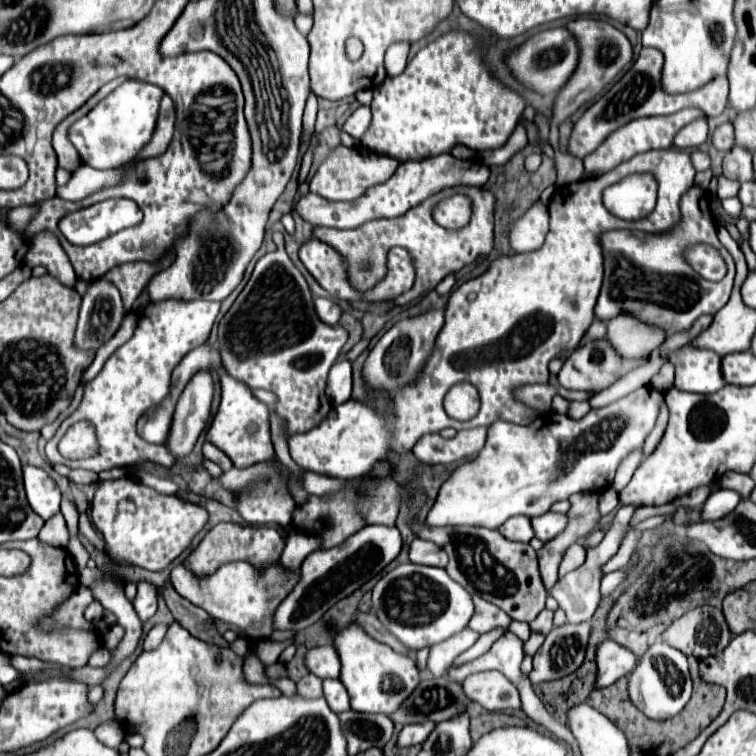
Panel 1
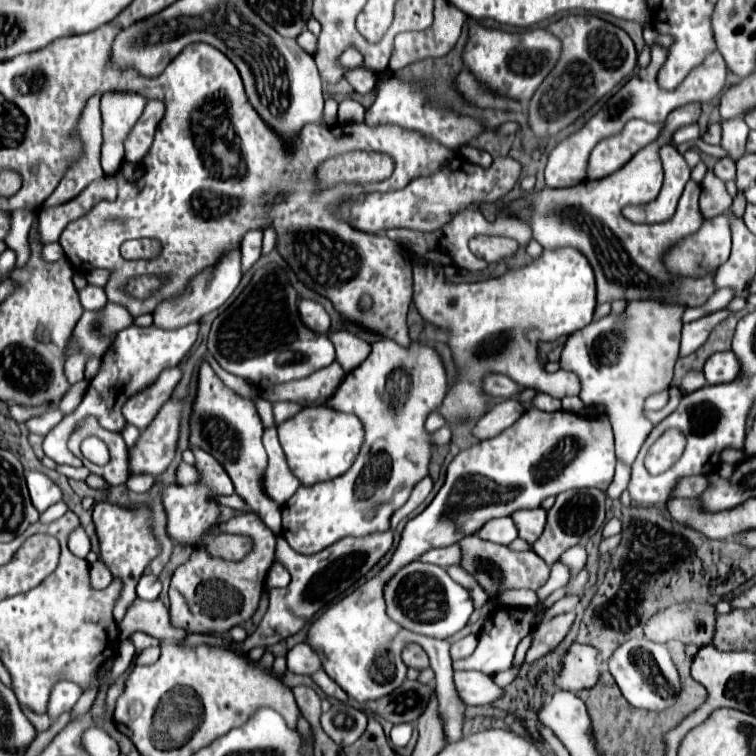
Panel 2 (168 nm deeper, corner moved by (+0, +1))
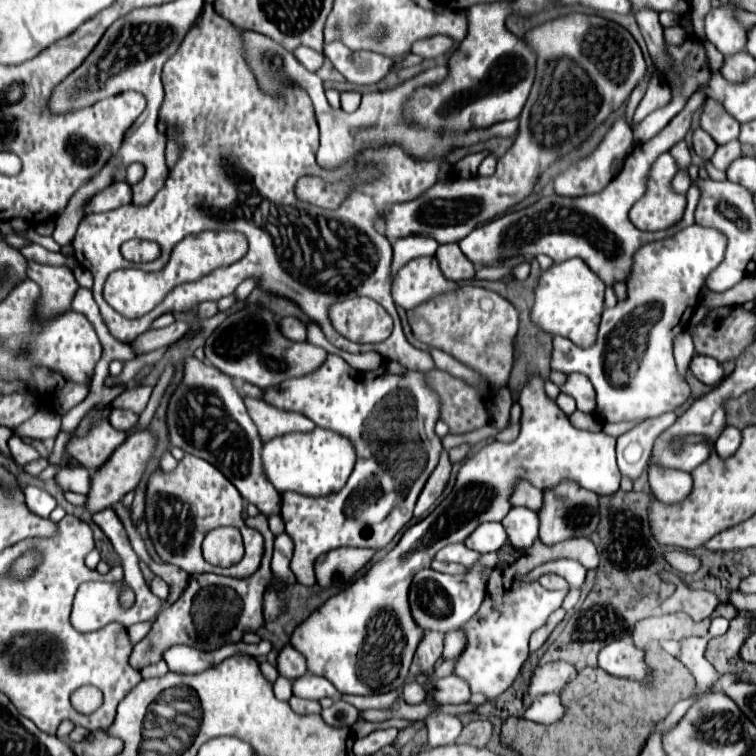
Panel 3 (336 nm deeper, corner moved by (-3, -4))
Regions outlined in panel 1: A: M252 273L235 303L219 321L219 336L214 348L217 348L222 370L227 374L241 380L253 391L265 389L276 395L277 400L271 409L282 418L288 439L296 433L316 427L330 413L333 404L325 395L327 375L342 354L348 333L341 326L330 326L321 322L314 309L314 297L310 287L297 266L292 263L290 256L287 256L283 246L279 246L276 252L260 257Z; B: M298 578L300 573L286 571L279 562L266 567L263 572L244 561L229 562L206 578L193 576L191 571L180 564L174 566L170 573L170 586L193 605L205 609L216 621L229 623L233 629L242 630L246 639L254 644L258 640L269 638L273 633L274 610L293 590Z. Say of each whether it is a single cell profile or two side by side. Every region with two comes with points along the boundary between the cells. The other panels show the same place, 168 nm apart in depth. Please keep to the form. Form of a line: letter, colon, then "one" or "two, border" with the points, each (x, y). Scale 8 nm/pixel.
A: one
B: one

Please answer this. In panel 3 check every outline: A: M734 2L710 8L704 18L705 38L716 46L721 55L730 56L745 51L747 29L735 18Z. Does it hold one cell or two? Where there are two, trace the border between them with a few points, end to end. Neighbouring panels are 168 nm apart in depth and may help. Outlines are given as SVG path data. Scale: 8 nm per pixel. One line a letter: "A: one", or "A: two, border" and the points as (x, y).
A: one

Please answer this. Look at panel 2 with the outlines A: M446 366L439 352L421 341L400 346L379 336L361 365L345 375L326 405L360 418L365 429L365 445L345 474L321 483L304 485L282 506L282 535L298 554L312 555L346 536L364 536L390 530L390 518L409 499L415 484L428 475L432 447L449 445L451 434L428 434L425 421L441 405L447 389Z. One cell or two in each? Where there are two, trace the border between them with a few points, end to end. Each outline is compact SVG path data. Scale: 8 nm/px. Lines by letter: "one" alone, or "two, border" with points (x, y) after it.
A: one

